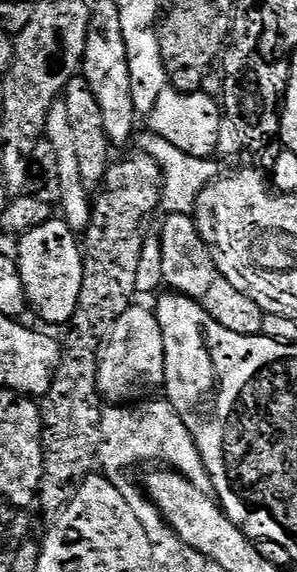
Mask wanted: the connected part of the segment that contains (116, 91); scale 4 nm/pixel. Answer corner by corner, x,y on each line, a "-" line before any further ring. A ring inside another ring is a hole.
91,35
87,37
84,81
98,101
99,111
102,113
102,132
108,138
109,144
114,147
130,145
136,133
136,127
134,127
136,112
130,97
130,73
126,60
127,55
121,36
97,37
97,35

